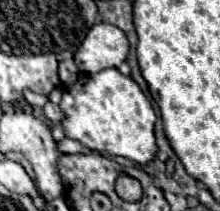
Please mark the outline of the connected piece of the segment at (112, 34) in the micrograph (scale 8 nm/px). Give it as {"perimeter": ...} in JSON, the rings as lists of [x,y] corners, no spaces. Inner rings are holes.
{"perimeter":[[[99,22],[87,32],[75,54],[75,62],[81,72],[95,74],[105,68],[117,68],[125,62],[127,54],[129,42],[125,32],[109,22]]]}

